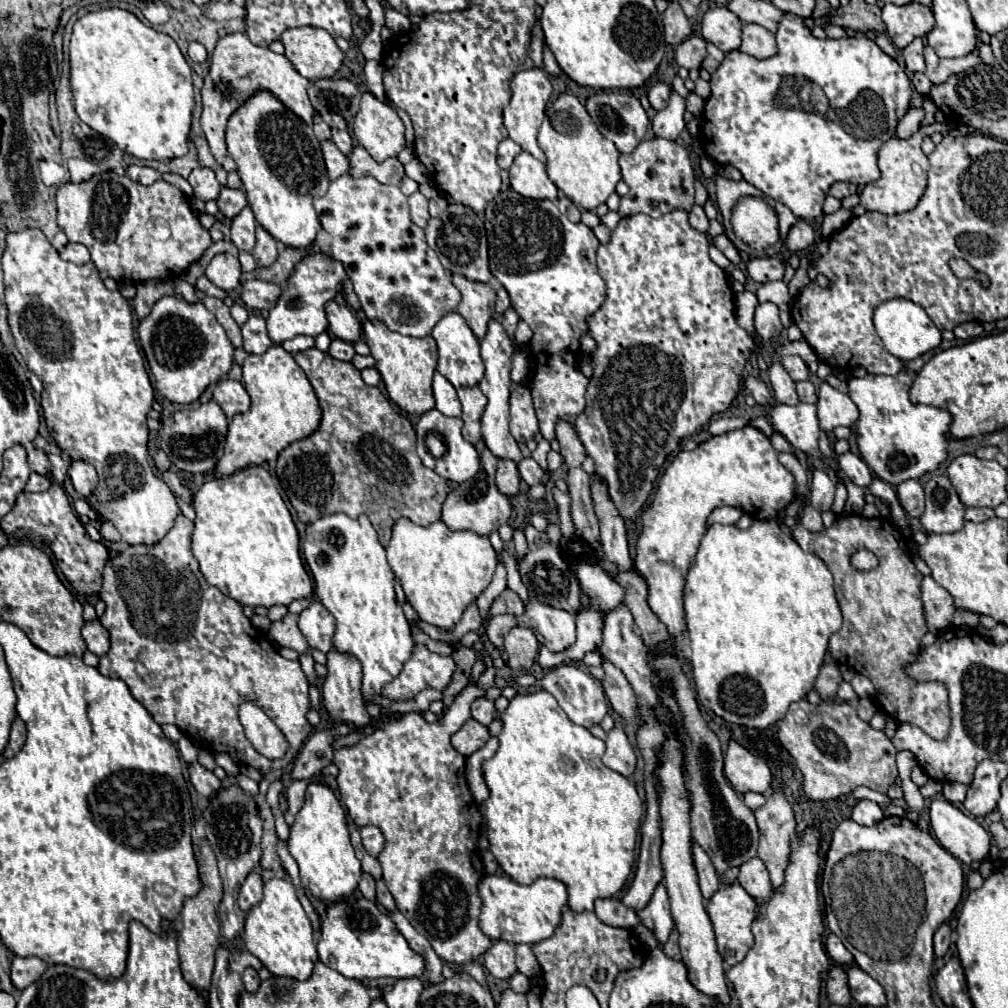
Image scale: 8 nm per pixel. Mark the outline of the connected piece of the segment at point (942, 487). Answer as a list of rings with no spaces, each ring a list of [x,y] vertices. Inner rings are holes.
[[[933,476],[925,484],[925,500],[921,524],[927,534],[945,534],[963,528],[965,506],[947,476]]]

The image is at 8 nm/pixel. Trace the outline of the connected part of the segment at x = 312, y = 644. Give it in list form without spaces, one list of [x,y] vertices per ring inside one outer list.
[[[315,600],[299,614],[299,630],[303,632],[309,648],[317,648],[325,654],[331,650],[331,636],[335,630],[331,628],[331,612],[321,602]]]

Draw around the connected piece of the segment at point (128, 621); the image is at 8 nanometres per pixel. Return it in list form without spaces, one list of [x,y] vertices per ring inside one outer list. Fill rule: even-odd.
[[[179,514],[171,532],[159,544],[129,546],[107,562],[99,598],[107,606],[105,614],[101,616],[101,624],[109,632],[111,650],[101,658],[99,672],[109,678],[121,678],[131,688],[135,700],[139,700],[151,712],[157,724],[175,724],[201,748],[217,754],[227,752],[241,766],[249,764],[257,770],[275,774],[293,762],[305,738],[313,730],[305,718],[309,710],[309,682],[297,660],[285,660],[277,648],[273,648],[265,636],[251,626],[239,602],[223,596],[215,586],[209,586],[203,580],[199,564],[191,554],[191,534],[193,522]],[[219,634],[225,636],[225,646],[217,644]],[[243,702],[253,702],[263,708],[263,712],[285,734],[289,750],[283,758],[265,758],[245,738],[239,720],[239,706]]]

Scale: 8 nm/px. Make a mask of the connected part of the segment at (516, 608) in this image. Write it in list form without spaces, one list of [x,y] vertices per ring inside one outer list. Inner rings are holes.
[[[509,588],[505,592],[501,592],[495,602],[491,604],[491,610],[489,610],[489,618],[495,616],[495,614],[515,614],[515,616],[521,616],[525,612],[525,606],[523,602],[519,600],[519,596],[515,592],[511,592]]]

